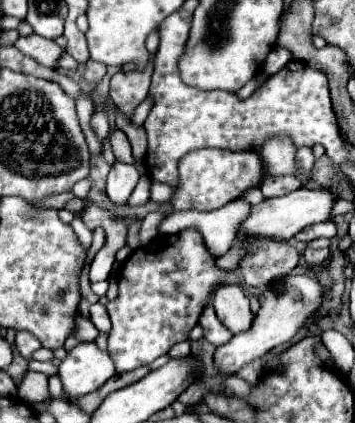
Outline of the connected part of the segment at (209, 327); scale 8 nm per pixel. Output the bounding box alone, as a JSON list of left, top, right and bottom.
[199,305,233,345]

